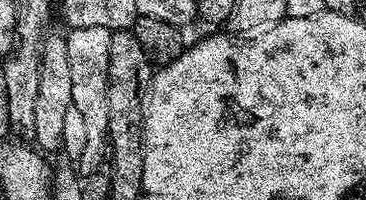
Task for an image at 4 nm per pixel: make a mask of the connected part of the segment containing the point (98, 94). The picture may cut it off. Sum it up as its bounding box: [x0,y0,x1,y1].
[66,28,110,175]

